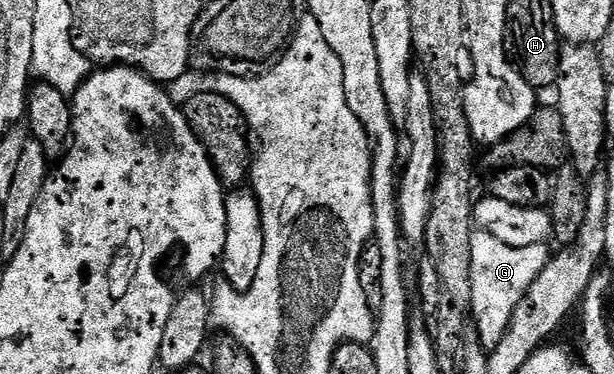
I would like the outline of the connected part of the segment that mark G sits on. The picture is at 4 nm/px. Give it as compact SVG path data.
M476 230L473 231L470 242L470 282L472 283L472 316L478 318L483 312L501 312L500 321L496 328L484 328L480 332L480 344L485 350L498 346L511 322L518 302L530 290L542 270L550 259L548 244L538 246L506 246L506 242L498 242L490 234Z

